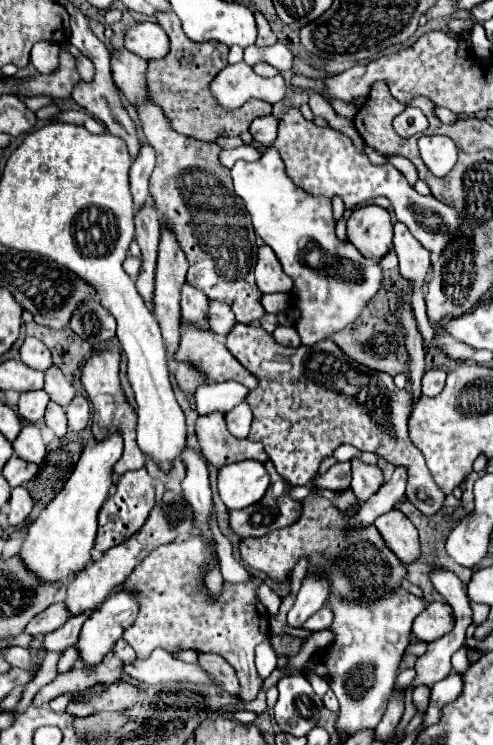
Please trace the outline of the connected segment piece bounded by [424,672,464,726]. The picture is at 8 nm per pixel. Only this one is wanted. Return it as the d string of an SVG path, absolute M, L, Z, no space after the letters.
M452 672L450 676L446 676L438 684L434 684L432 686L432 696L430 696L430 704L428 704L428 710L426 710L424 724L430 726L430 724L440 722L440 716L442 716L440 710L446 704L450 704L452 700L456 700L462 694L462 688L464 688L462 676L456 674L456 672Z

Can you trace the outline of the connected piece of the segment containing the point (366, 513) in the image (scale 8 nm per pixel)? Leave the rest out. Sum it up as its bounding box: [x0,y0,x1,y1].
[350,466,408,526]

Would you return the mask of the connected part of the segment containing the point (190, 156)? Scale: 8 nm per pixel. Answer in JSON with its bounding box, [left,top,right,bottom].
[110,50,266,324]

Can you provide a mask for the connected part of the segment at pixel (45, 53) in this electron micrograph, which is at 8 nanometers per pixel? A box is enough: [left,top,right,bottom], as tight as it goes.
[30,42,58,74]

